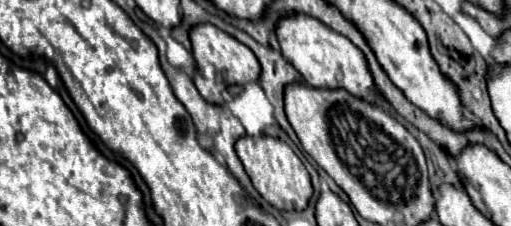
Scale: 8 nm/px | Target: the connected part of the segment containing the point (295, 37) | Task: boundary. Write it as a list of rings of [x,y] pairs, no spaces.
[[[281,16],[275,22],[275,36],[287,62],[303,76],[307,84],[315,88],[345,88],[359,98],[365,98],[375,104],[379,102],[379,96],[371,94],[375,84],[367,68],[365,56],[343,34],[331,30],[313,16]]]

